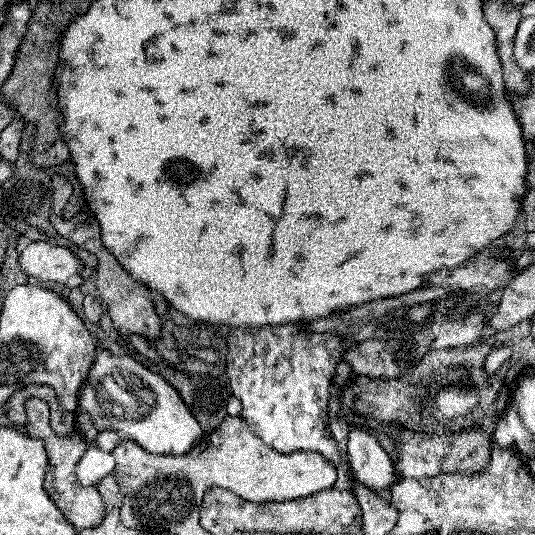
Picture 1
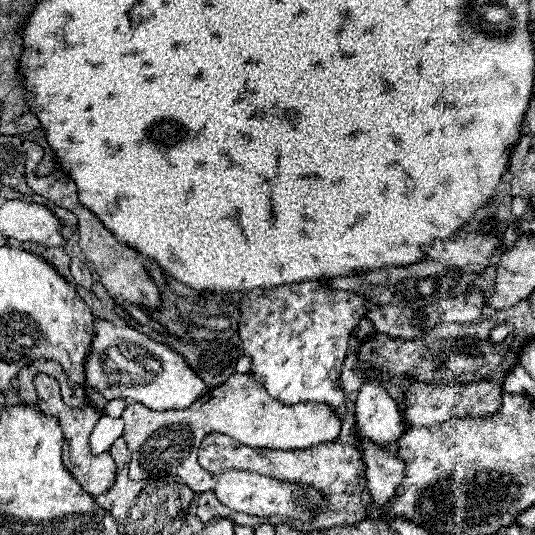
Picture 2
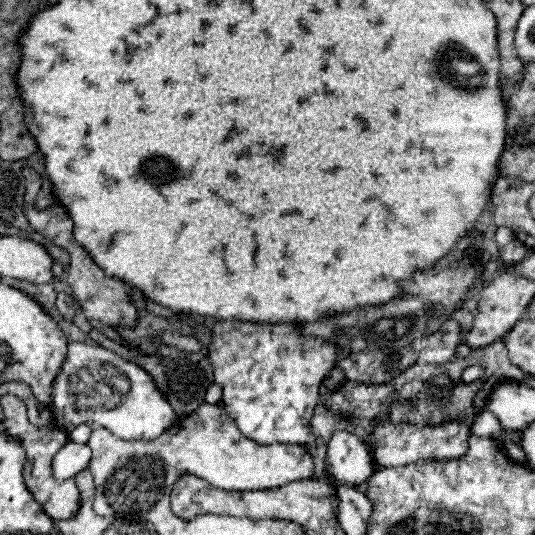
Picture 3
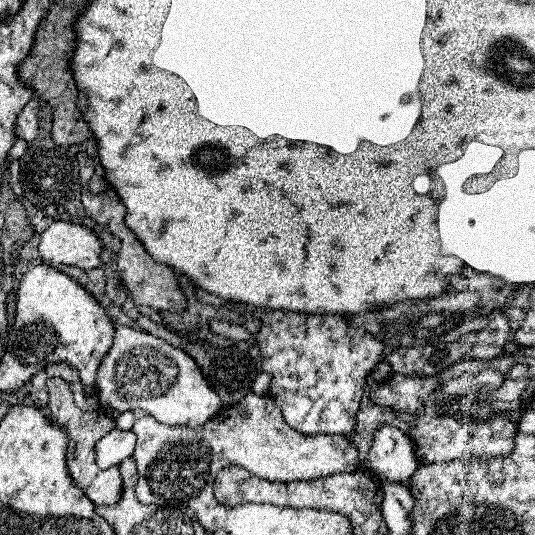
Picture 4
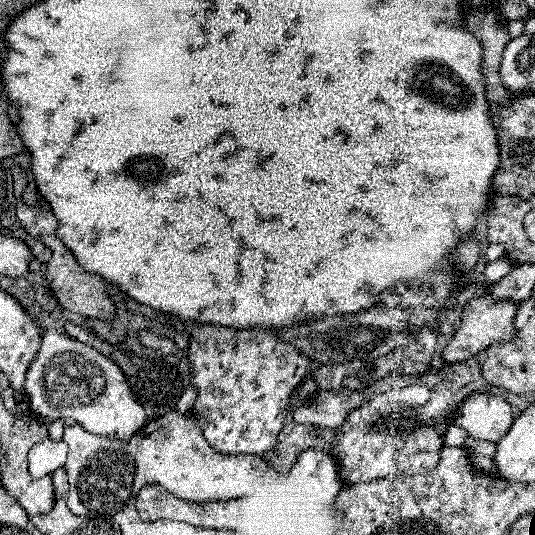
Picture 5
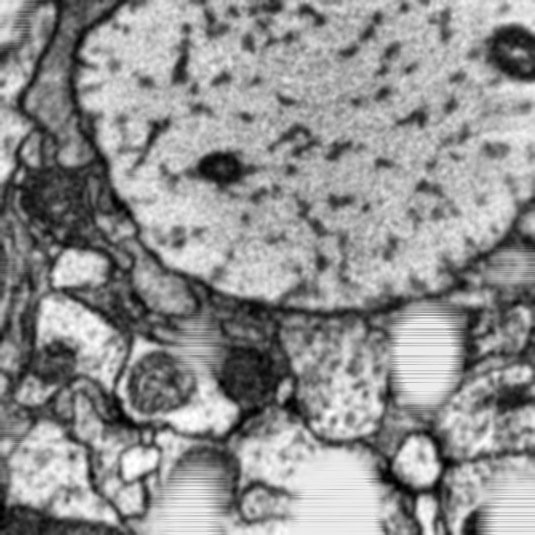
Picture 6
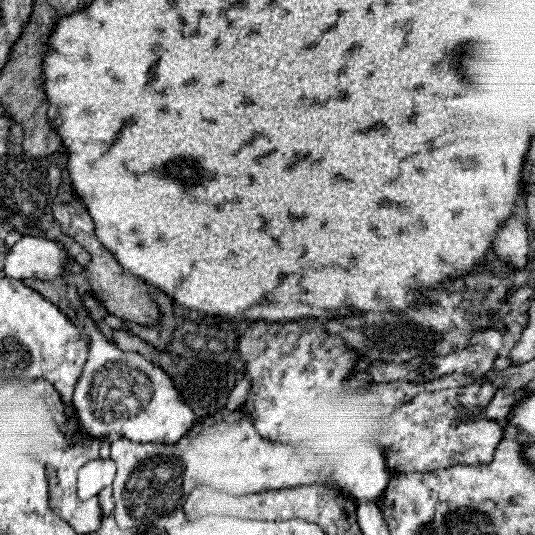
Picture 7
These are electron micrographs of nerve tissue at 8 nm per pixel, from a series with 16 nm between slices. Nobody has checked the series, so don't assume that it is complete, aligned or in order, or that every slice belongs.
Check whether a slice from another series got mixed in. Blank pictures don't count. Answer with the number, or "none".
none

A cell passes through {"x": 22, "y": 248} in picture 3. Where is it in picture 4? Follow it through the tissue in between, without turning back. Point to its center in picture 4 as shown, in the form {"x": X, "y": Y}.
{"x": 61, "y": 244}

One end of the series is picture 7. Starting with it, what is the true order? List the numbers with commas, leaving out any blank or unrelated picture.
7, 6, 5, 4, 3, 2, 1

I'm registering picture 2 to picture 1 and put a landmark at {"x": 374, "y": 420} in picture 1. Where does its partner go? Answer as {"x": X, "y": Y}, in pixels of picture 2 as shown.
{"x": 388, "y": 374}

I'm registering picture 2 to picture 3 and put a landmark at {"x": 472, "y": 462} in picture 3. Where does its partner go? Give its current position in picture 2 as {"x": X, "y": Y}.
{"x": 507, "y": 420}

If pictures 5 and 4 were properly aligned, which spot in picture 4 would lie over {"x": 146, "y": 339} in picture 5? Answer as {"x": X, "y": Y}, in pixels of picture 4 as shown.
{"x": 217, "y": 327}

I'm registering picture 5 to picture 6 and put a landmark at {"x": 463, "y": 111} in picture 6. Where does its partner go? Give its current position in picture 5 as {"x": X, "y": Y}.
{"x": 389, "y": 136}

